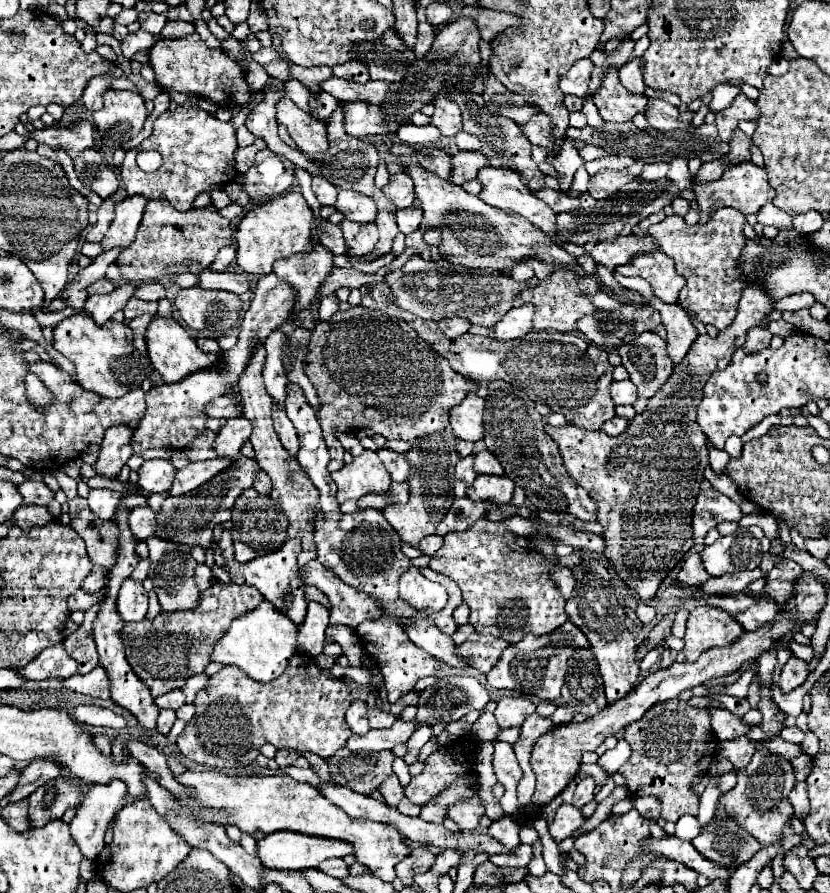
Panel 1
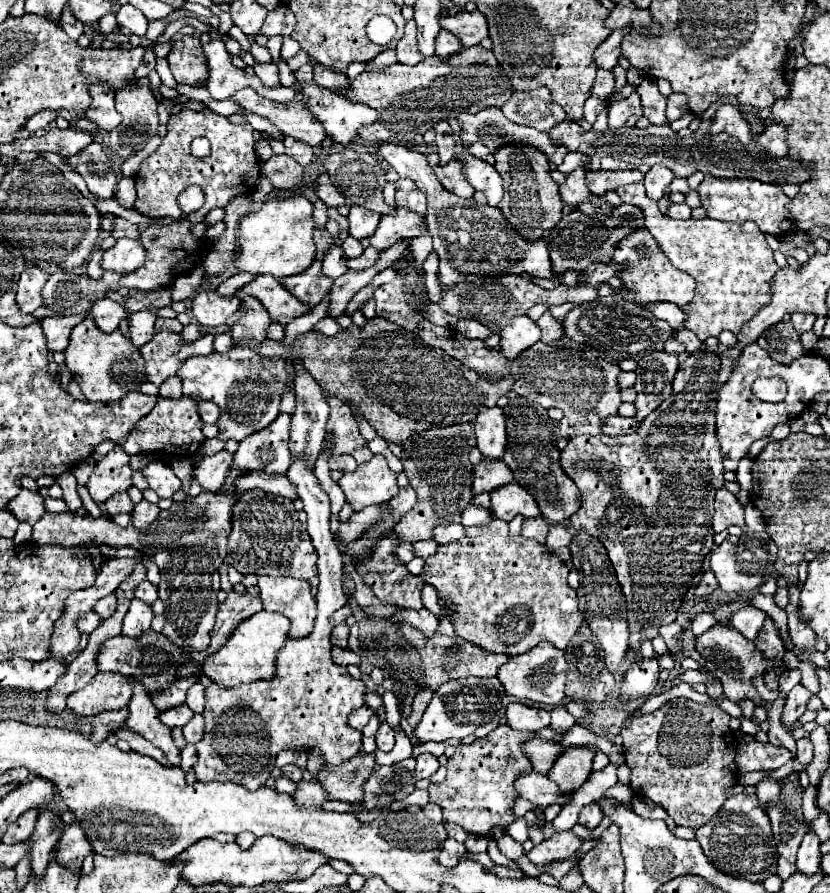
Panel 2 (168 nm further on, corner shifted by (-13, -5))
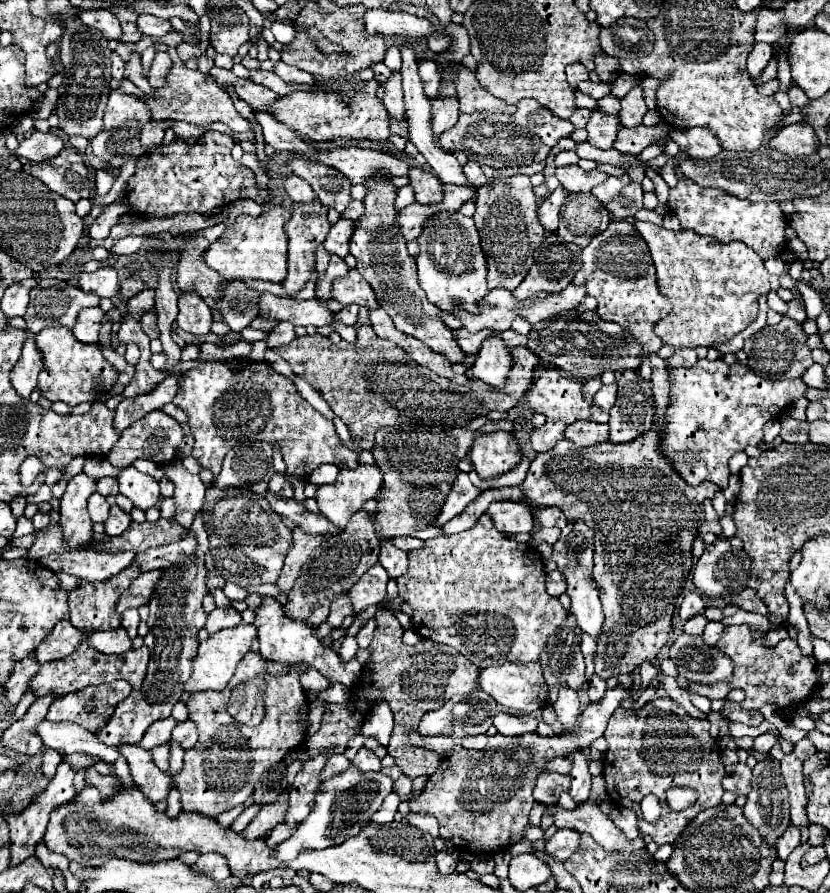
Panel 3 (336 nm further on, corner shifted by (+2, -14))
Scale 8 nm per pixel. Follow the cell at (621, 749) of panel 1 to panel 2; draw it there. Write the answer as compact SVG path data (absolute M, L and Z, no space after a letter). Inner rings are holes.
M610 763L610 765L604 767L602 771L592 773L592 775L588 777L586 785L580 787L580 789L572 795L570 805L574 805L574 807L584 807L584 805L588 805L588 803L592 803L592 801L602 799L604 793L606 793L606 789L618 783L616 771L618 771L618 765L612 765L612 763Z

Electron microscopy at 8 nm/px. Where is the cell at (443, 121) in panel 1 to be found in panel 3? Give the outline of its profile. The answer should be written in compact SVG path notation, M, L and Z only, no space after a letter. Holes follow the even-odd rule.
M501 112L461 114L459 122L439 136L439 144L445 152L461 150L467 156L479 158L483 166L491 166L491 168L517 168L517 166L529 166L533 162L543 162L551 150L541 142L539 136L517 126L511 114L501 114Z

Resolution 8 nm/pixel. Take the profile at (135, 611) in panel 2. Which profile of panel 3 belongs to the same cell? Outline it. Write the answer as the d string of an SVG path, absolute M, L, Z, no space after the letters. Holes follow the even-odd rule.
M117 628L113 632L93 632L87 636L87 642L103 654L123 654L131 650L131 638L125 634L123 628Z

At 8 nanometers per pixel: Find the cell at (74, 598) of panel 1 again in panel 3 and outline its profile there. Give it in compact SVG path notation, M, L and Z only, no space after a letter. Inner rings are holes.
M61 620L53 628L53 632L47 634L45 640L37 646L33 658L39 664L59 660L59 658L65 658L65 656L73 654L79 648L81 642L83 642L81 630L77 630L69 620Z

